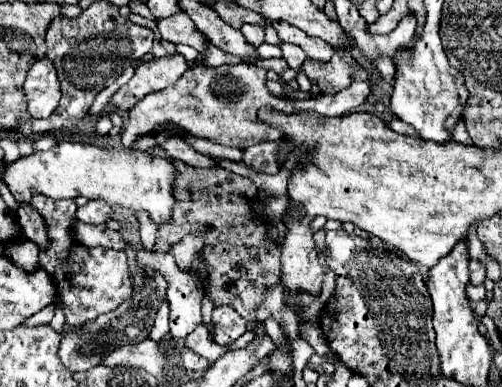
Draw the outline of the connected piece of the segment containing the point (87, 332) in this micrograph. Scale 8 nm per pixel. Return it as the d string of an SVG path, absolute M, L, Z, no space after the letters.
M156 273L156 281L154 285L148 281L148 277L144 277L144 283L136 289L134 299L130 303L124 303L122 307L118 307L118 311L110 313L110 315L100 315L94 323L86 323L82 325L82 335L74 335L74 333L66 333L62 337L62 349L58 353L58 357L62 359L62 365L70 371L88 371L90 367L98 365L102 359L102 353L112 351L114 347L120 347L122 343L138 343L142 339L148 337L154 317L156 317L156 309L158 303L162 299L162 295L166 293L166 281L160 273Z

